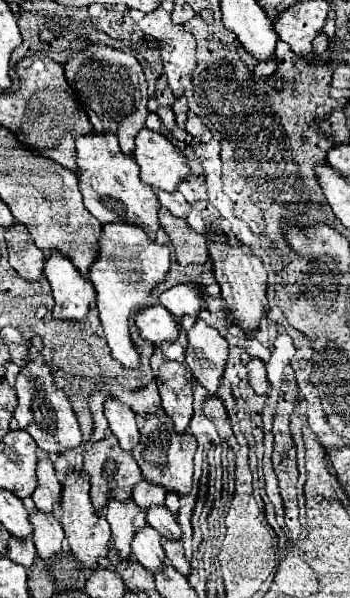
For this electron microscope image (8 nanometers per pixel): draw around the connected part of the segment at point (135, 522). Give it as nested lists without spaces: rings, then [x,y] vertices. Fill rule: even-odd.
[[[133,501],[129,503],[109,503],[105,509],[105,517],[111,525],[113,535],[113,547],[119,551],[117,557],[121,561],[135,561],[131,551],[131,541],[137,531],[145,527],[145,511],[141,511]]]

